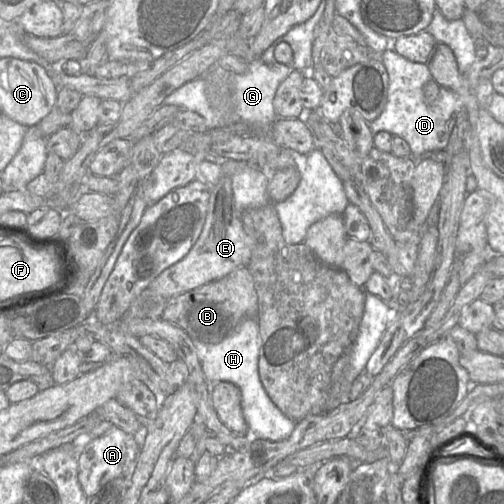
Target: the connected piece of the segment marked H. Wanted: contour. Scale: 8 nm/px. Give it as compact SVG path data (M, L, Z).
M254 317L244 319L238 327L226 338L217 344L206 344L199 340L193 340L198 359L201 362L202 371L210 383L228 381L235 384L241 392L242 412L252 437L278 442L287 439L294 431L296 421L285 415L270 399L266 393L258 372L259 358L259 326Z

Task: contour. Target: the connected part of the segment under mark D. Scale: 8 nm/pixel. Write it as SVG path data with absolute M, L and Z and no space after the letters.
M392 49L382 53L382 62L389 78L387 102L379 117L370 123L372 133L385 131L403 138L416 161L428 152L445 150L455 120L464 108L461 99L450 89L440 86L437 100L429 105L423 93L424 85L433 80L428 64L412 62Z

